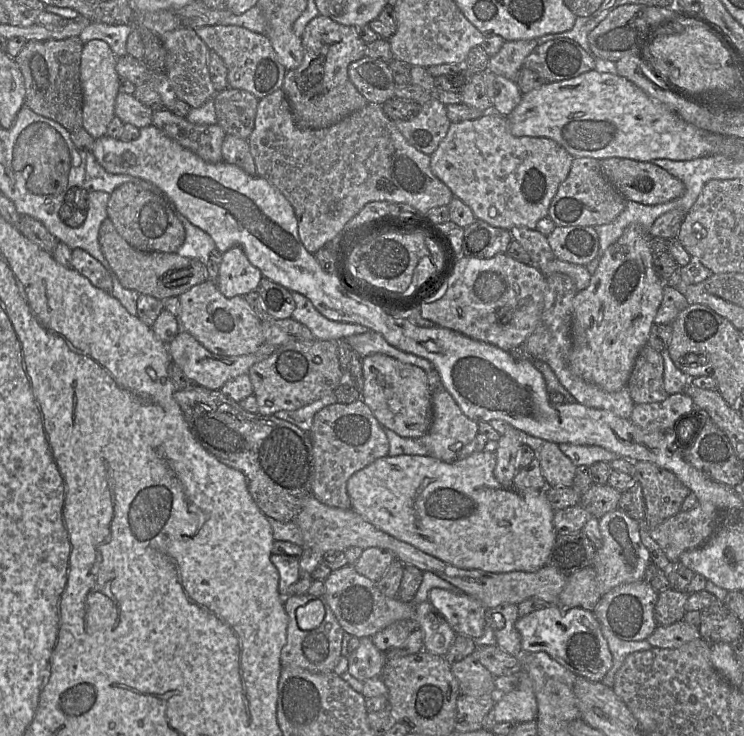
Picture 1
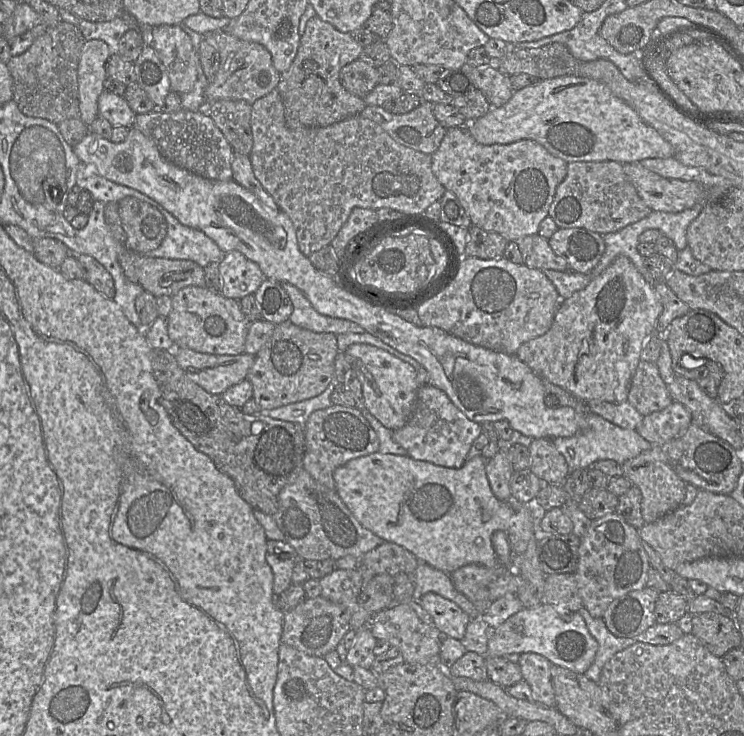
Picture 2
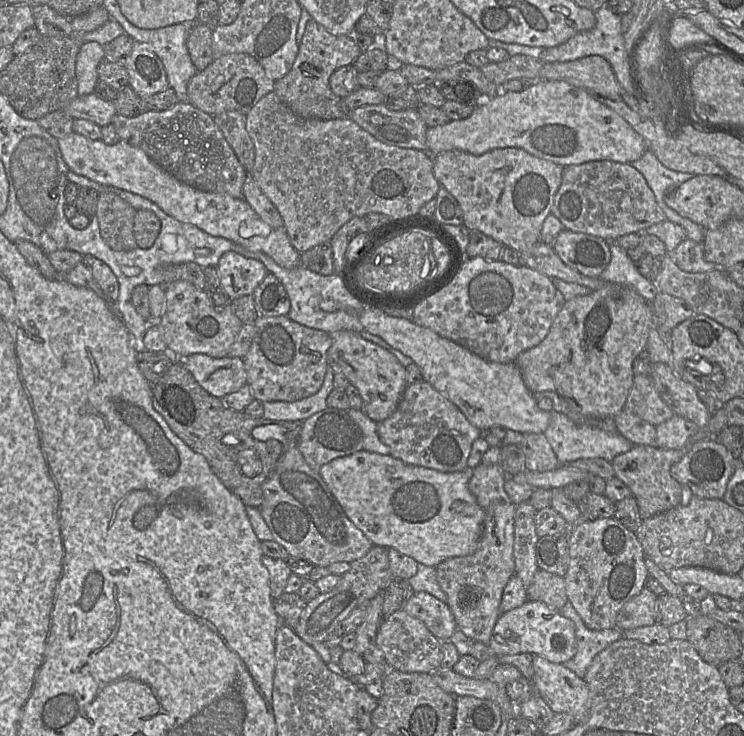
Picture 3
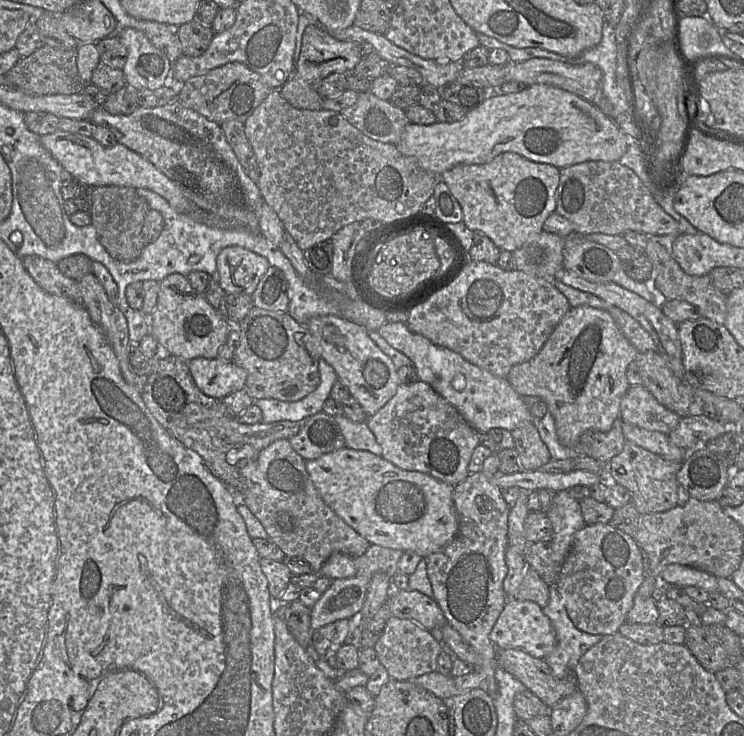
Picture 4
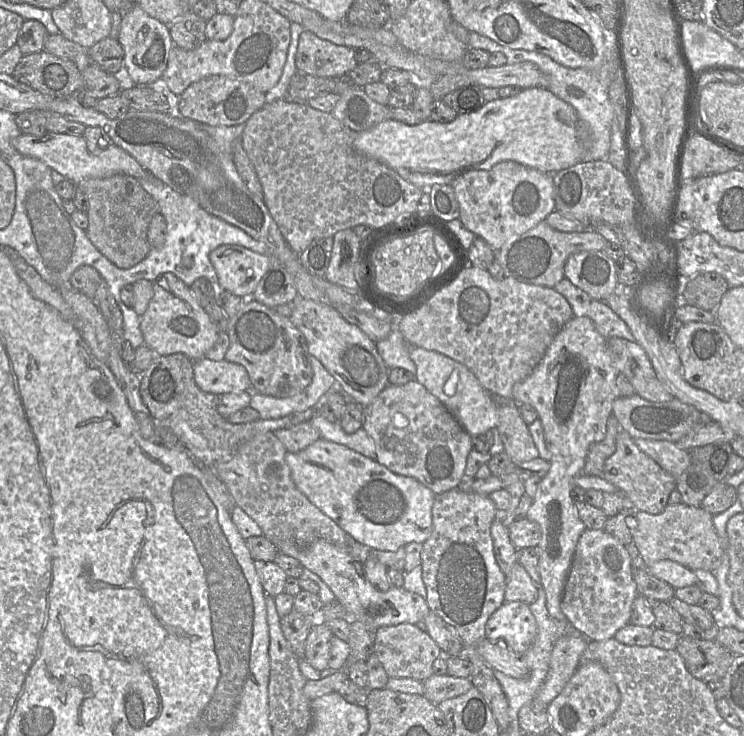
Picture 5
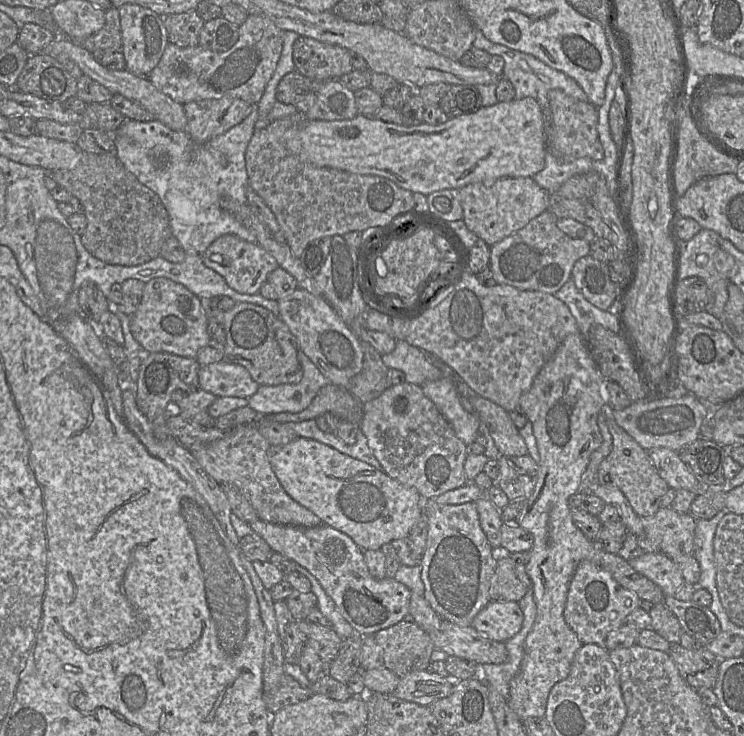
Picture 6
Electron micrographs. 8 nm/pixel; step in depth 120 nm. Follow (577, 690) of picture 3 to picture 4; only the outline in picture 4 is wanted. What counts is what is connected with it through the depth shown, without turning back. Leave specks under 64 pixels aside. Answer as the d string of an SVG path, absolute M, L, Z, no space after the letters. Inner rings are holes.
M497 649L497 664L552 708L577 691L576 678L556 678L543 659L519 649Z

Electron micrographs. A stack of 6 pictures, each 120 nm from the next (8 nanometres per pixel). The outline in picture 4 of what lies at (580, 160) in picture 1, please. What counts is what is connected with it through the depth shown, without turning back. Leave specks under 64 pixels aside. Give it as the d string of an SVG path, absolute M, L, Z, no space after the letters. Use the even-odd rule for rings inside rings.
M585 161L561 168L555 211L573 224L577 234L623 235L627 230L647 235L677 236L681 234L679 223L657 203L636 173L618 161Z

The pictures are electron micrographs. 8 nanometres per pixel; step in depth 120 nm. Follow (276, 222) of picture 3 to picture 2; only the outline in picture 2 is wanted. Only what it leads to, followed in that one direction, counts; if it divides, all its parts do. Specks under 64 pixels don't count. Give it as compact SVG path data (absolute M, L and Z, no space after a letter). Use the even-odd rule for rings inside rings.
M234 153L231 167L233 180L256 195L265 208L280 210L272 196L268 194L259 180L255 177L248 155Z

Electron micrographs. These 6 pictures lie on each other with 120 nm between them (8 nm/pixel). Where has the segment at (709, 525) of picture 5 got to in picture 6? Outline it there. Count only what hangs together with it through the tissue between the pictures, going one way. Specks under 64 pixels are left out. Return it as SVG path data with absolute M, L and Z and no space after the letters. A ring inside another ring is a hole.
M660 507L652 517L640 517L644 533L638 544L645 552L694 555L697 519L690 513L679 513L671 507Z

